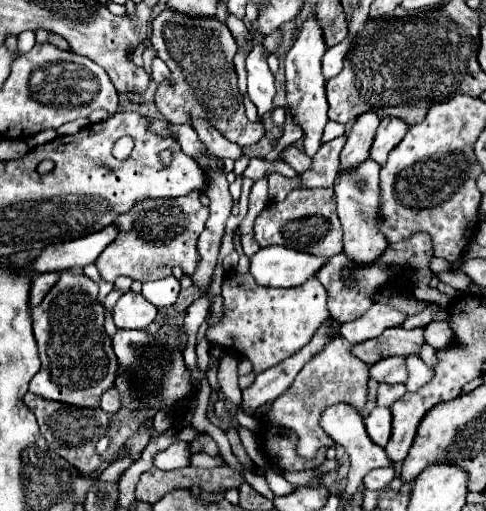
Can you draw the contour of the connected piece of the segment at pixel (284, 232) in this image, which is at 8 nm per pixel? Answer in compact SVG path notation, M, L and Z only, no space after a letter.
M333 188L293 190L283 202L273 202L255 220L255 240L261 246L287 246L305 254L329 260L343 250L343 230L339 226Z

